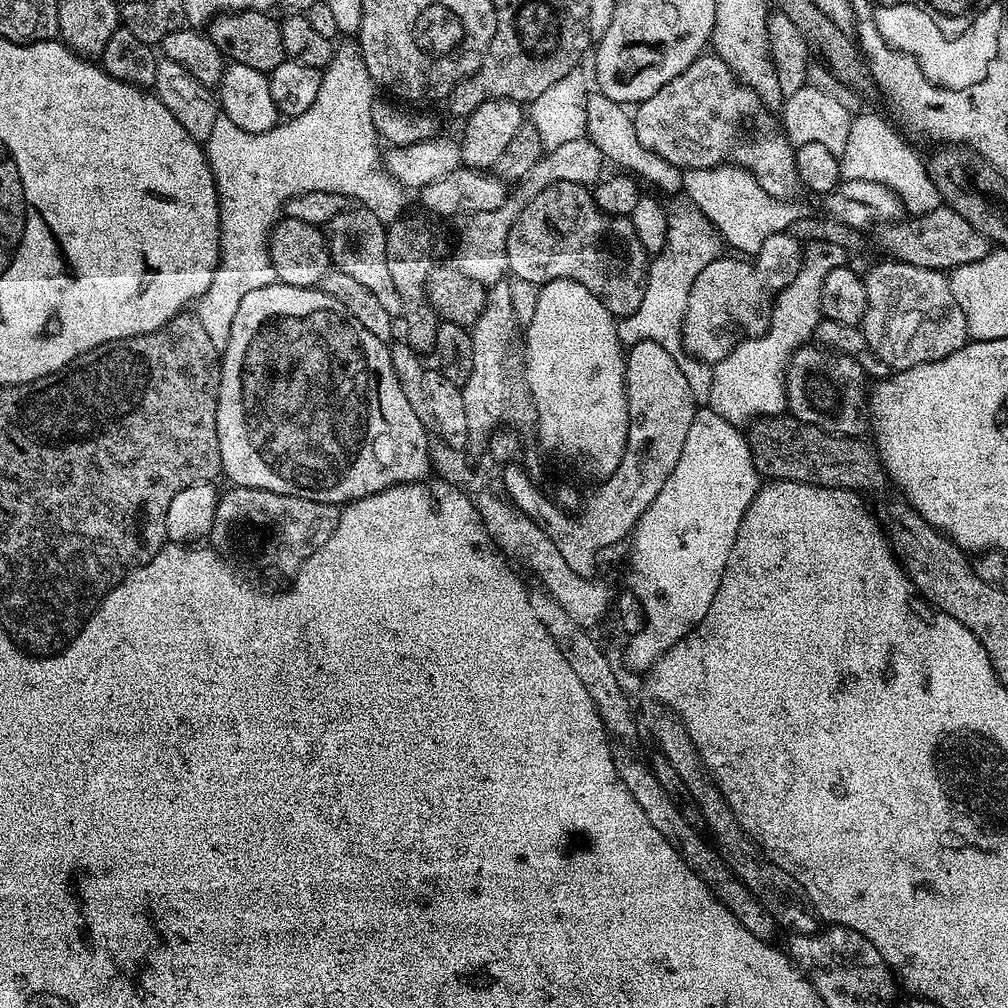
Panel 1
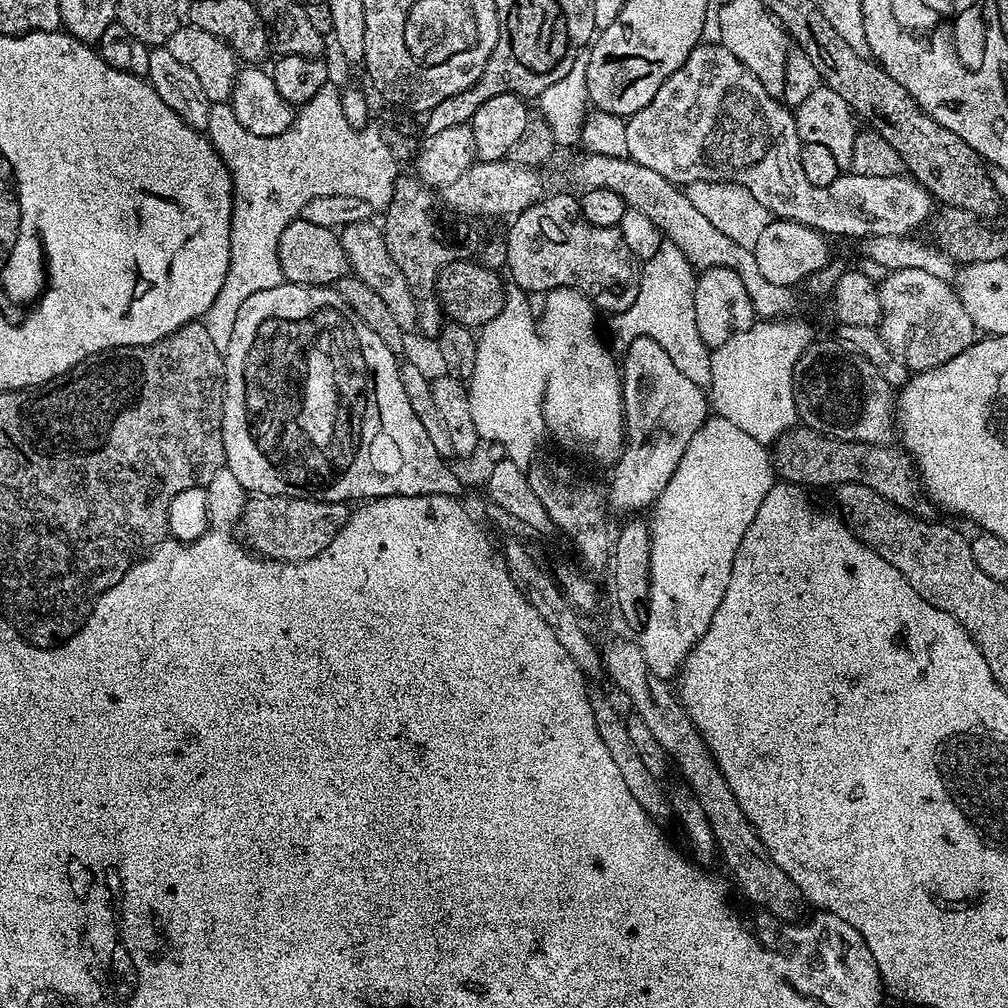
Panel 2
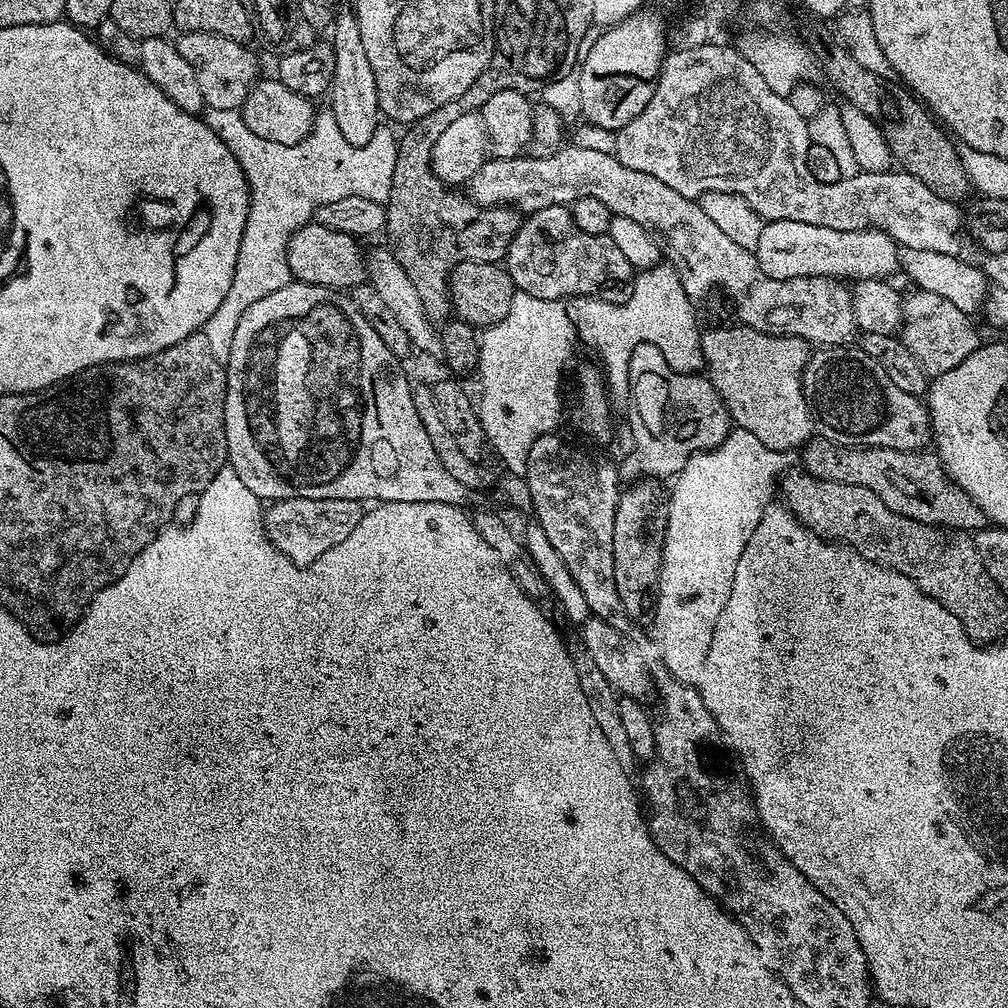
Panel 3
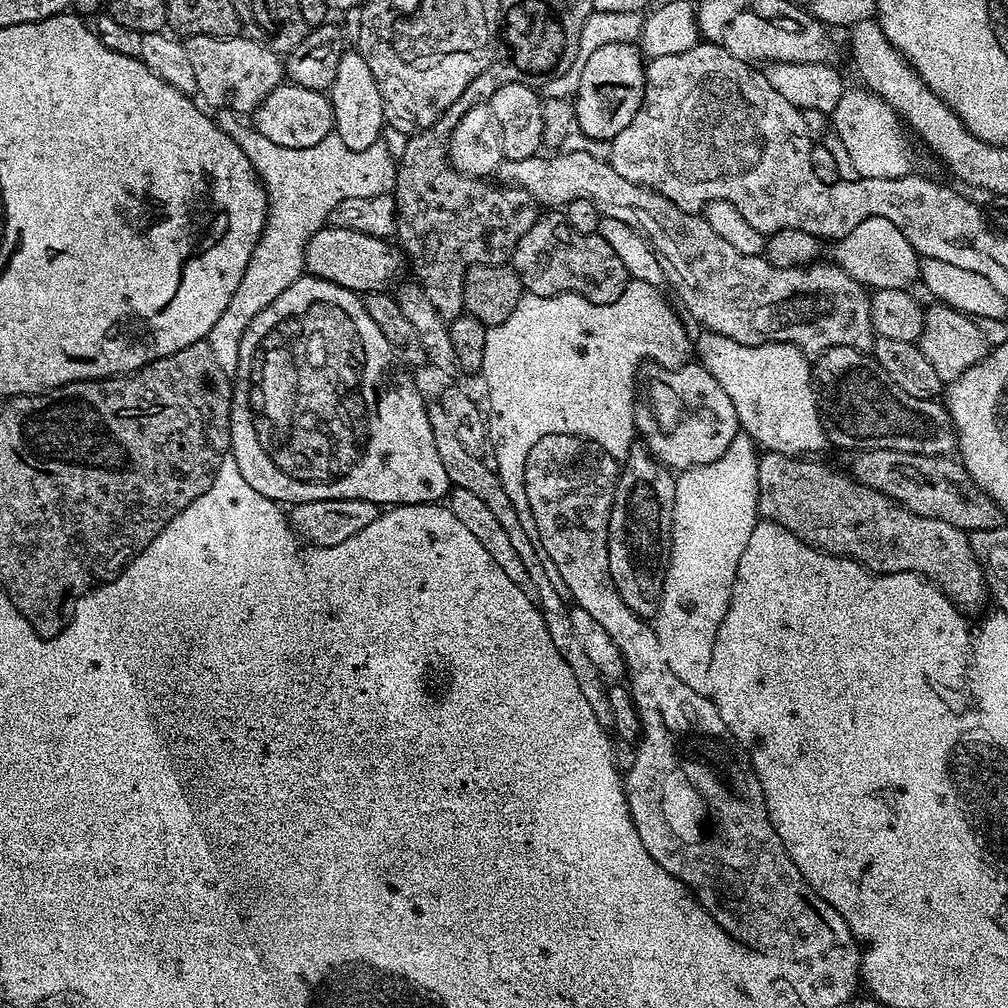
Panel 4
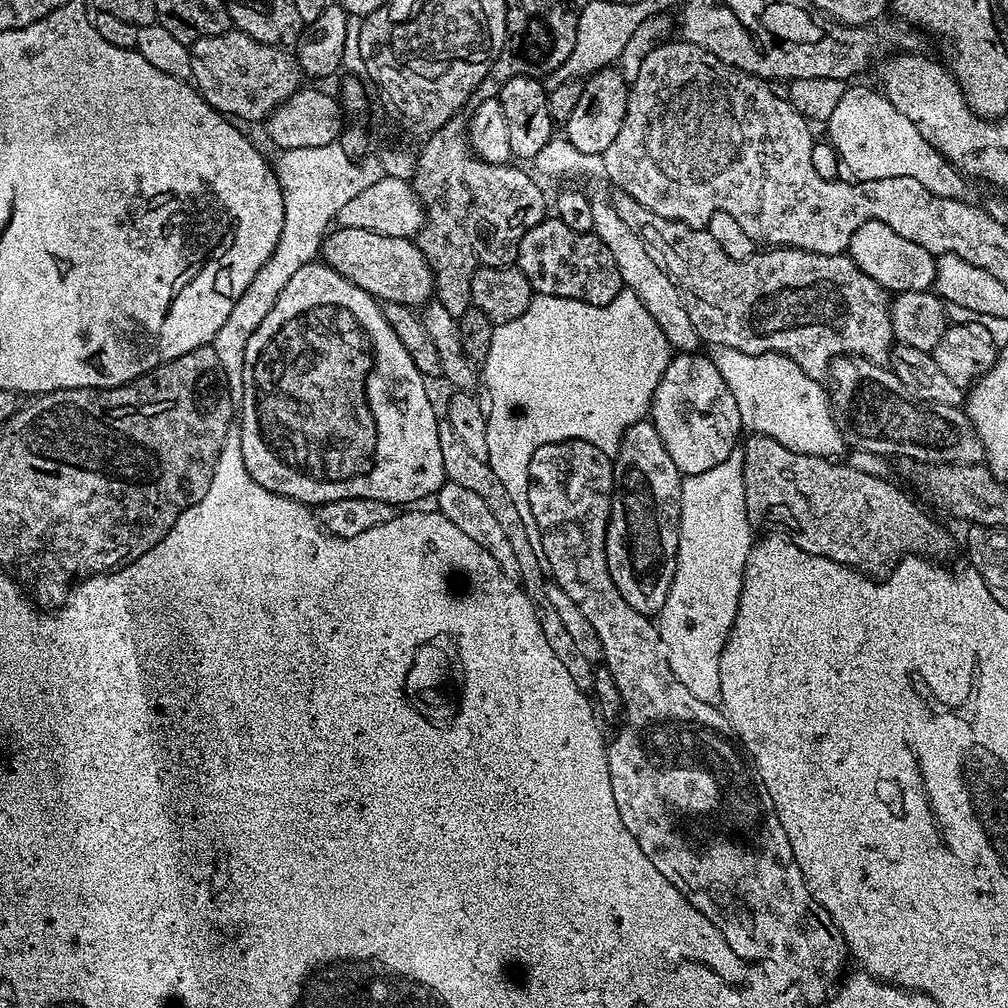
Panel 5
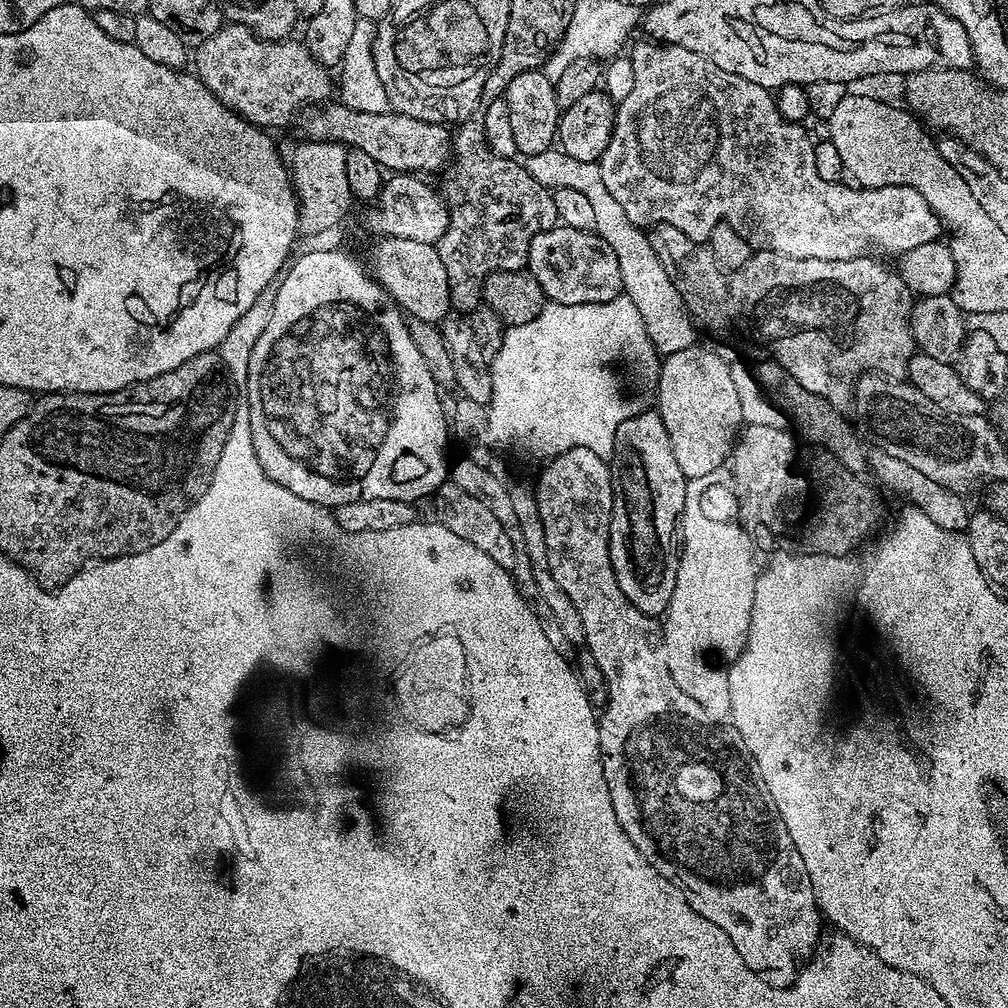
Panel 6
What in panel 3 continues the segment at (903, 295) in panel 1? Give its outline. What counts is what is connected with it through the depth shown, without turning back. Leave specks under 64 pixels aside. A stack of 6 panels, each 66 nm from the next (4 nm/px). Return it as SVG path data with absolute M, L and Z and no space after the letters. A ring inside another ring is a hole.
M912 291L914 292L909 296L905 295L902 300L902 339L906 350L910 350L914 358L918 358L929 377L935 378L946 374L946 370L954 370L958 362L966 362L966 358L970 358L970 354L974 354L974 350L980 347L982 337L976 333L976 328L972 325L973 317L958 310L958 306L950 302L950 298L933 292Z

